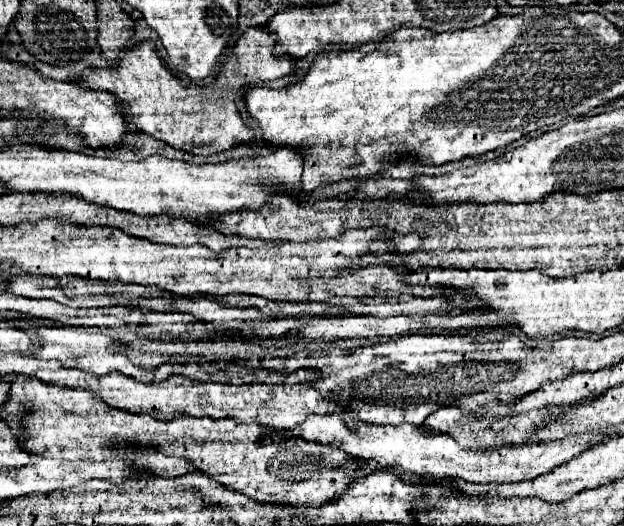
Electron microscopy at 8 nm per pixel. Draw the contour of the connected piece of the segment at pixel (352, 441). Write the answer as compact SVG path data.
M338 414L330 416L308 416L304 424L282 430L282 432L270 432L260 442L280 442L288 438L302 438L306 442L318 442L318 444L330 444L340 450L344 450L348 456L354 458L366 458L376 460L380 466L400 466L404 470L416 472L416 474L428 474L436 480L442 478L462 478L466 482L474 484L510 484L510 482L522 482L522 480L534 480L536 476L542 476L550 472L552 468L572 460L572 456L578 456L580 452L592 448L594 444L602 442L604 436L596 436L596 432L586 432L580 436L568 436L560 442L548 442L548 444L532 444L532 448L520 448L508 446L508 448L496 448L496 452L464 452L452 440L450 436L428 436L428 432L420 432L418 426L412 424L400 424L400 426L378 426L378 424L366 424L356 422L354 426L348 426Z

